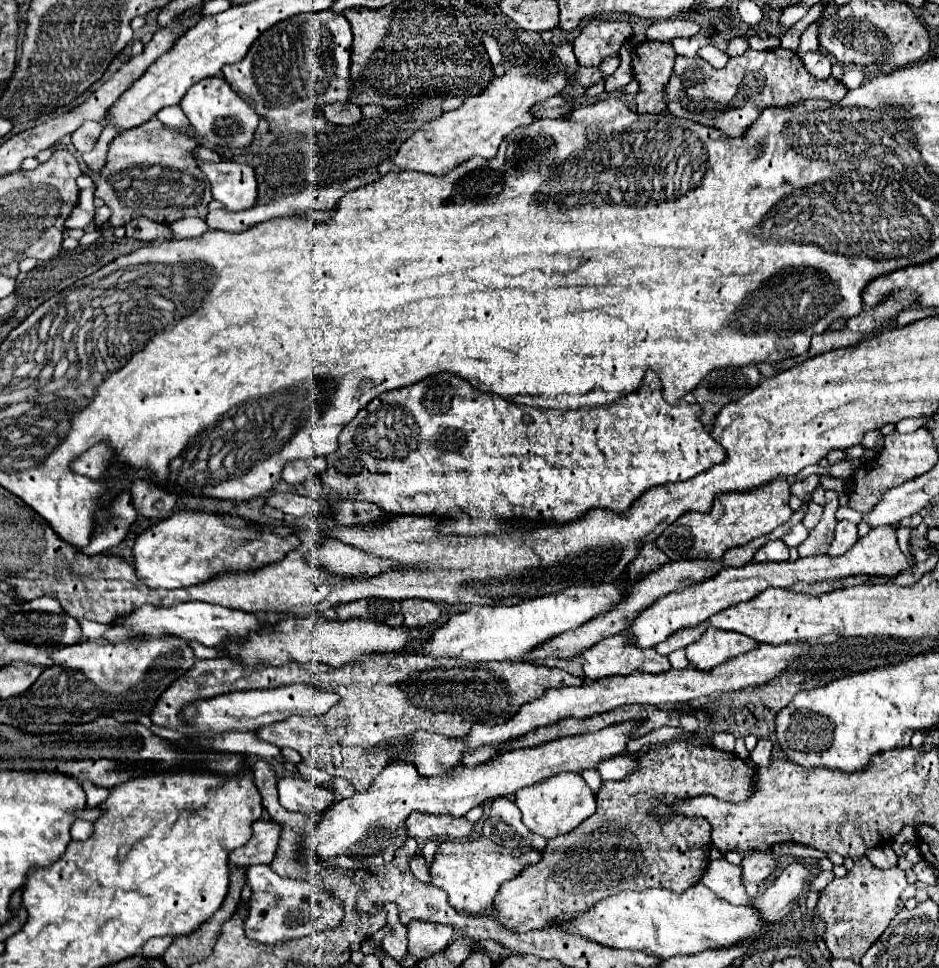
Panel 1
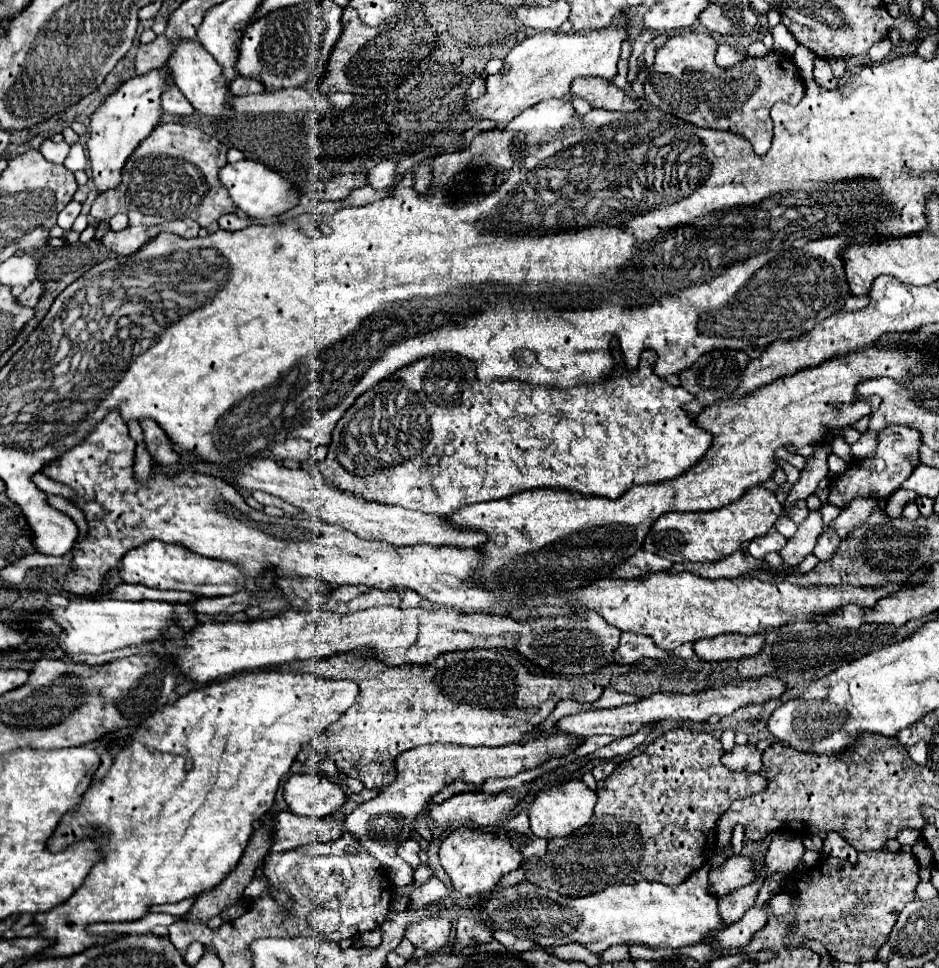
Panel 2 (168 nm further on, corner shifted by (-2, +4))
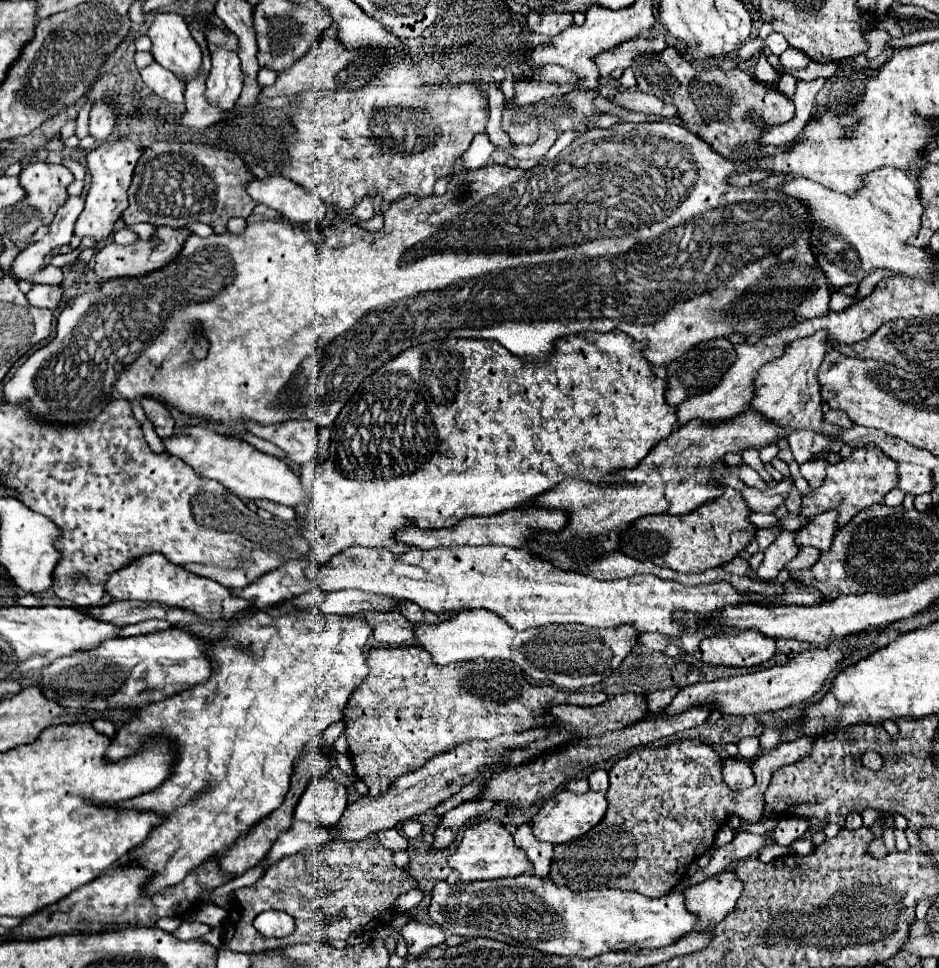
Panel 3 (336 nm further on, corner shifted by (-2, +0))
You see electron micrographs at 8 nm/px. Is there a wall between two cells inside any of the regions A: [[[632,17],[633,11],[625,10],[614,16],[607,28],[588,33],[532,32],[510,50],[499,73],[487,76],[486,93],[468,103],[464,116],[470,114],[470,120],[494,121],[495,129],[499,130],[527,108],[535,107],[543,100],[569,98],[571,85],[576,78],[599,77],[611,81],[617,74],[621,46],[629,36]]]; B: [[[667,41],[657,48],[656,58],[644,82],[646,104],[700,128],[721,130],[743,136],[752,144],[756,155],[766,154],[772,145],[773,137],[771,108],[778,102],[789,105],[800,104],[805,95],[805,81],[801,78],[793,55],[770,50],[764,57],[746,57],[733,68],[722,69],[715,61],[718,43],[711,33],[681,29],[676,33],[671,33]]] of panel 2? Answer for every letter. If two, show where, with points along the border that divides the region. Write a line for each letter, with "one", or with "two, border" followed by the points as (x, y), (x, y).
A: one
B: one

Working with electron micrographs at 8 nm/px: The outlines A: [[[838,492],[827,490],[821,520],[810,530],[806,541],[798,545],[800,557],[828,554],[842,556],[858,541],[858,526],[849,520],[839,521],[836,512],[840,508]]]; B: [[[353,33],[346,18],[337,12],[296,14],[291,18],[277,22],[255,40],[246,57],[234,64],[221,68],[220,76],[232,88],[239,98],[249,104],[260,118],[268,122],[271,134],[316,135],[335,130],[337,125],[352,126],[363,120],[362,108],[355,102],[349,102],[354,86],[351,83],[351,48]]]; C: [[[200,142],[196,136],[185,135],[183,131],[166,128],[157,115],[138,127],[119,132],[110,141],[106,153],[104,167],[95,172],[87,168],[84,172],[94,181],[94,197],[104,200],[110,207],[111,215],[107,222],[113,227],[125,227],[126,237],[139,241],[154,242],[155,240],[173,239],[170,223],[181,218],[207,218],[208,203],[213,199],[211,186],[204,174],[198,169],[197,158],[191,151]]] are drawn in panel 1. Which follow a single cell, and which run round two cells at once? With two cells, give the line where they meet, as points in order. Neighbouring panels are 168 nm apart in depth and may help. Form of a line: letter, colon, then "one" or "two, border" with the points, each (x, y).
A: two, border (838, 520), (833, 537), (827, 553)
B: two, border (348, 101), (325, 103), (320, 107), (324, 117), (336, 125)
C: two, border (168, 225), (146, 217), (138, 217), (131, 219), (125, 226)

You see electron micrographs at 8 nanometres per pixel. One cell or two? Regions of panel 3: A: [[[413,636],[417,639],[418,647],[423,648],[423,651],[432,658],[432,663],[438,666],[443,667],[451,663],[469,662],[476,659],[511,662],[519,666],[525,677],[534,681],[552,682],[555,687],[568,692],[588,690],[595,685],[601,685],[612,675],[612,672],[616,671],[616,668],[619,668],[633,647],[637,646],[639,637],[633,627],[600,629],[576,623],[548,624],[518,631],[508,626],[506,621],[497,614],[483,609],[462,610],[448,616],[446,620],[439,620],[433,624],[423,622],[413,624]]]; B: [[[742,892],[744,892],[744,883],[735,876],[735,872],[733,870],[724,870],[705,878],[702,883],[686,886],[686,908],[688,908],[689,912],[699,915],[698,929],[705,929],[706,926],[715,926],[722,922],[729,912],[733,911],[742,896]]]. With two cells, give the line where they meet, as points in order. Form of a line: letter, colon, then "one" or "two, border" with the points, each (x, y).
A: one
B: one

